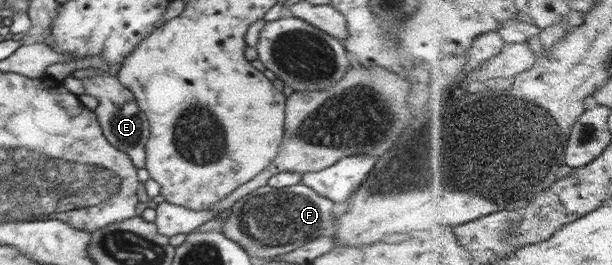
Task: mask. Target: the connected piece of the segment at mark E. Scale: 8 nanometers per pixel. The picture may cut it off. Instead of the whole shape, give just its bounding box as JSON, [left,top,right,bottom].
[83,71,150,169]

